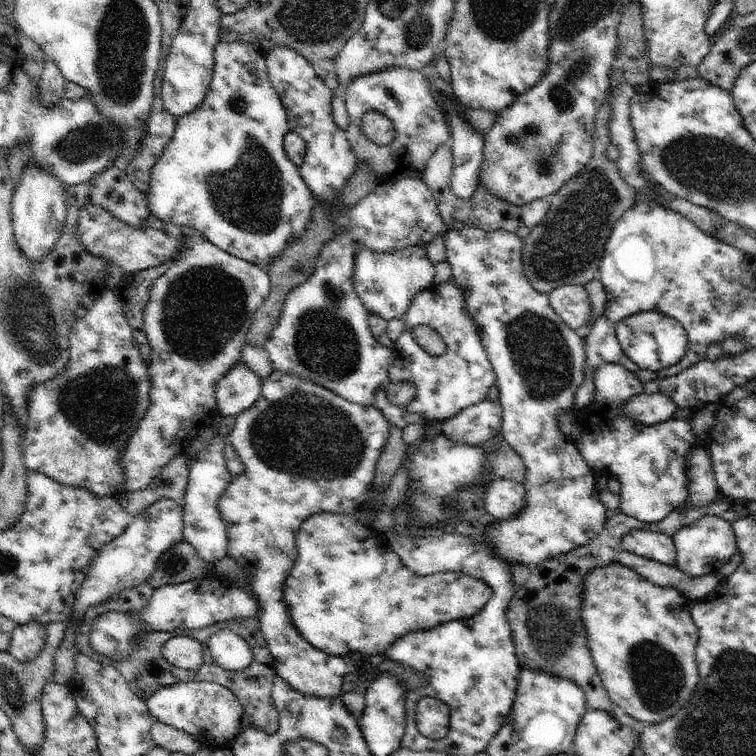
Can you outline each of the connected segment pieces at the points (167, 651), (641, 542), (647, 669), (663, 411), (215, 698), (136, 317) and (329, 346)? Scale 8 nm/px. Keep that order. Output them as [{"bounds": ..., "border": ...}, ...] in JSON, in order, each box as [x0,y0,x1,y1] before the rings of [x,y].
[{"bounds":[161,634,204,669],"border":[[[186,634],[172,637],[161,650],[162,656],[168,664],[179,669],[197,669],[204,659],[201,644]]]},{"bounds":[621,530,677,566],"border":[[[632,530],[621,542],[622,550],[666,564],[676,566],[677,554],[673,538],[657,532]]]},{"bounds":[581,562,700,724],"border":[[[616,562],[595,567],[584,578],[581,615],[598,676],[610,700],[633,719],[652,724],[668,720],[692,698],[699,681],[696,647],[700,634],[691,617],[691,605],[677,588],[648,582],[638,572]]]},{"bounds":[622,391,678,426],"border":[[[660,391],[652,395],[643,392],[636,394],[622,406],[626,418],[632,418],[634,422],[644,426],[654,426],[669,421],[678,409],[676,404]]]},{"bounds":[145,681,245,751],"border":[[[209,681],[176,683],[154,692],[145,700],[150,714],[158,721],[169,724],[194,736],[200,742],[201,748],[211,751],[215,749],[230,749],[236,738],[245,729],[242,728],[244,708],[236,695],[221,684]]]},{"bounds":[115,262,170,344],"border":[[[162,262],[158,266],[143,269],[142,271],[129,274],[120,282],[115,289],[118,300],[122,304],[124,316],[132,327],[134,338],[138,344],[146,344],[146,331],[144,328],[144,308],[148,304],[150,288],[158,276],[162,276],[170,268],[170,263]]]},{"bounds":[264,177,450,405],"border":[[[418,177],[398,178],[395,183],[389,182],[381,189],[375,188],[350,209],[347,217],[346,228],[342,228],[342,232],[337,232],[334,238],[328,240],[318,252],[312,276],[288,293],[282,305],[278,324],[270,333],[264,349],[274,371],[294,372],[296,376],[302,376],[306,380],[320,384],[350,402],[373,405],[376,390],[387,384],[395,354],[390,348],[382,346],[370,332],[368,322],[370,313],[362,300],[358,298],[353,286],[352,276],[354,276],[354,262],[356,262],[354,256],[358,248],[362,246],[369,248],[370,252],[398,252],[398,250],[406,250],[414,246],[420,246],[426,250],[426,246],[434,238],[438,236],[445,238],[450,228],[442,220],[438,212],[438,203],[430,189]]]}]

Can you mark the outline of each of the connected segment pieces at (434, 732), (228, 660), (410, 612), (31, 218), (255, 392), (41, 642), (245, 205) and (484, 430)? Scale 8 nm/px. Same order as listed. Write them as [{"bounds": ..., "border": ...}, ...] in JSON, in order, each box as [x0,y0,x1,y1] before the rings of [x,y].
[{"bounds":[417,697,450,740],"border":[[[434,697],[417,702],[417,728],[430,740],[440,740],[449,731],[450,712],[447,704]]]},{"bounds":[207,632,252,671],"border":[[[216,632],[208,639],[207,645],[213,662],[227,671],[242,671],[252,662],[248,642],[233,632]]]},{"bounds":[286,513,492,660],"border":[[[320,513],[301,523],[296,536],[298,558],[294,568],[286,576],[286,606],[298,632],[314,648],[331,656],[343,658],[348,652],[364,652],[366,656],[380,654],[381,660],[394,640],[408,632],[424,632],[450,620],[474,618],[490,602],[492,588],[483,580],[466,576],[461,572],[445,572],[420,576],[406,568],[402,560],[390,548],[386,548],[380,535],[364,526],[356,515]]]},{"bounds":[11,162,67,264],"border":[[[26,162],[20,180],[16,183],[11,210],[16,242],[32,264],[44,260],[62,236],[67,221],[66,189],[66,184],[42,170],[42,166],[38,168]]]},{"bounds":[216,361,262,416],"border":[[[242,361],[230,368],[230,372],[216,384],[216,402],[219,414],[238,416],[250,410],[260,396],[262,379],[256,376]]]},{"bounds":[8,622,47,662],"border":[[[38,622],[22,624],[14,629],[8,652],[18,662],[30,662],[44,650],[47,630],[46,625]]]},{"bounds":[145,41,317,269],"border":[[[236,41],[232,43],[221,42],[218,44],[216,50],[214,50],[214,58],[216,62],[214,76],[210,83],[210,90],[206,93],[206,98],[204,98],[202,104],[194,112],[186,114],[182,118],[177,118],[175,133],[170,144],[166,146],[166,150],[160,156],[160,160],[150,170],[150,190],[148,190],[148,194],[145,196],[146,204],[148,204],[150,214],[156,216],[164,224],[196,228],[198,232],[202,232],[212,244],[215,244],[218,248],[224,250],[224,252],[229,252],[232,256],[267,269],[267,267],[285,252],[286,248],[293,245],[298,238],[302,238],[306,234],[310,220],[312,220],[312,208],[314,208],[317,200],[302,178],[298,167],[294,166],[294,163],[284,150],[284,137],[290,131],[290,126],[288,124],[286,109],[268,78],[267,58],[258,52],[258,48],[254,48],[254,44]]]},{"bounds":[442,398,502,446],"border":[[[487,398],[480,404],[469,406],[452,420],[442,424],[442,434],[454,444],[482,446],[501,432],[502,405],[500,401],[490,402]]]}]

